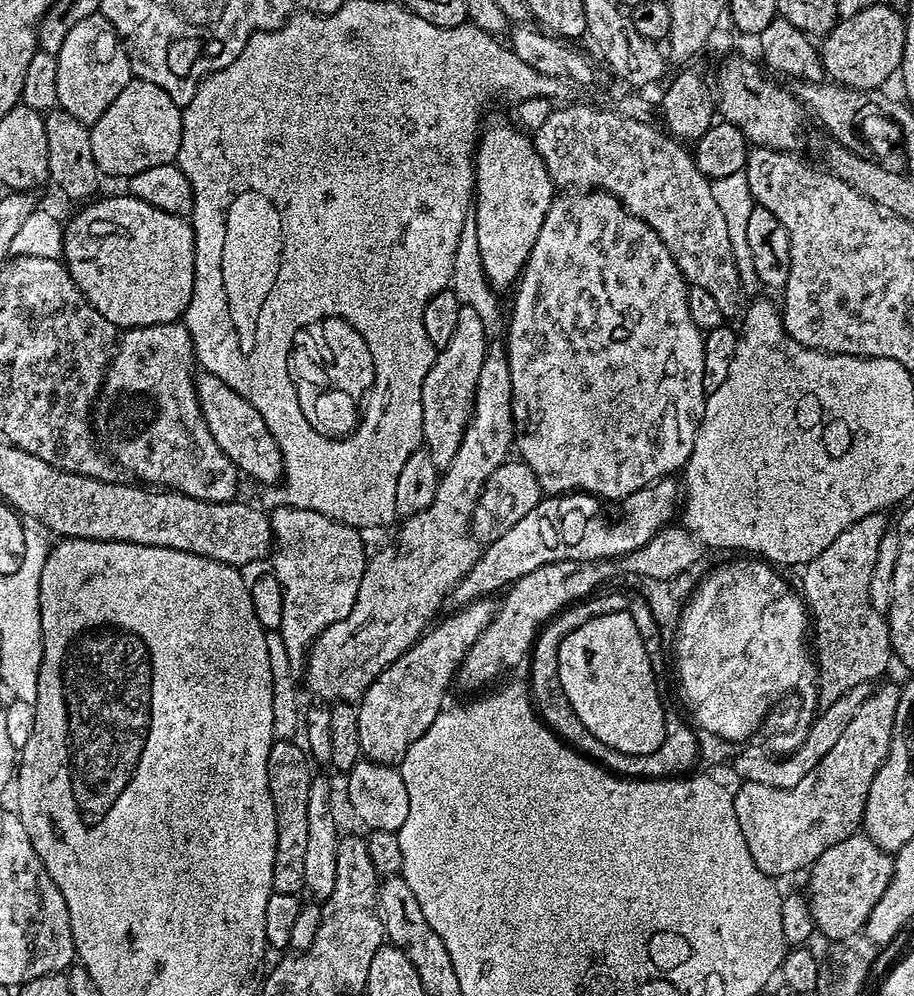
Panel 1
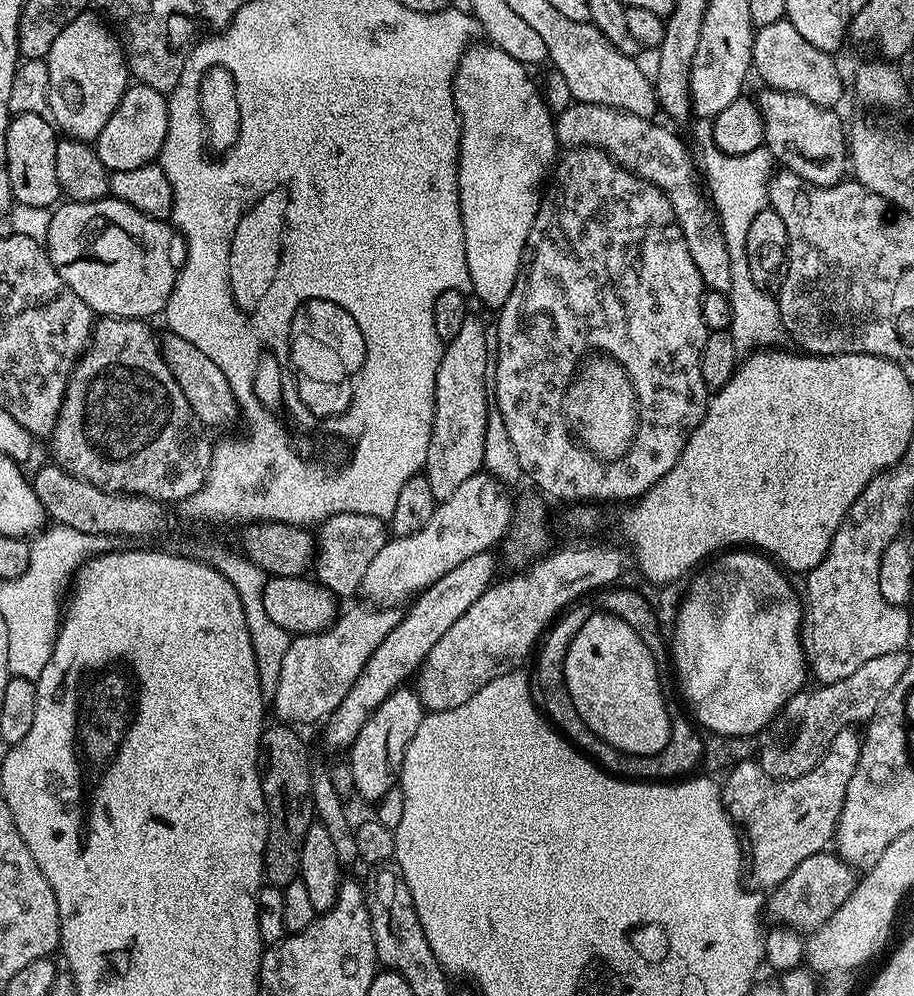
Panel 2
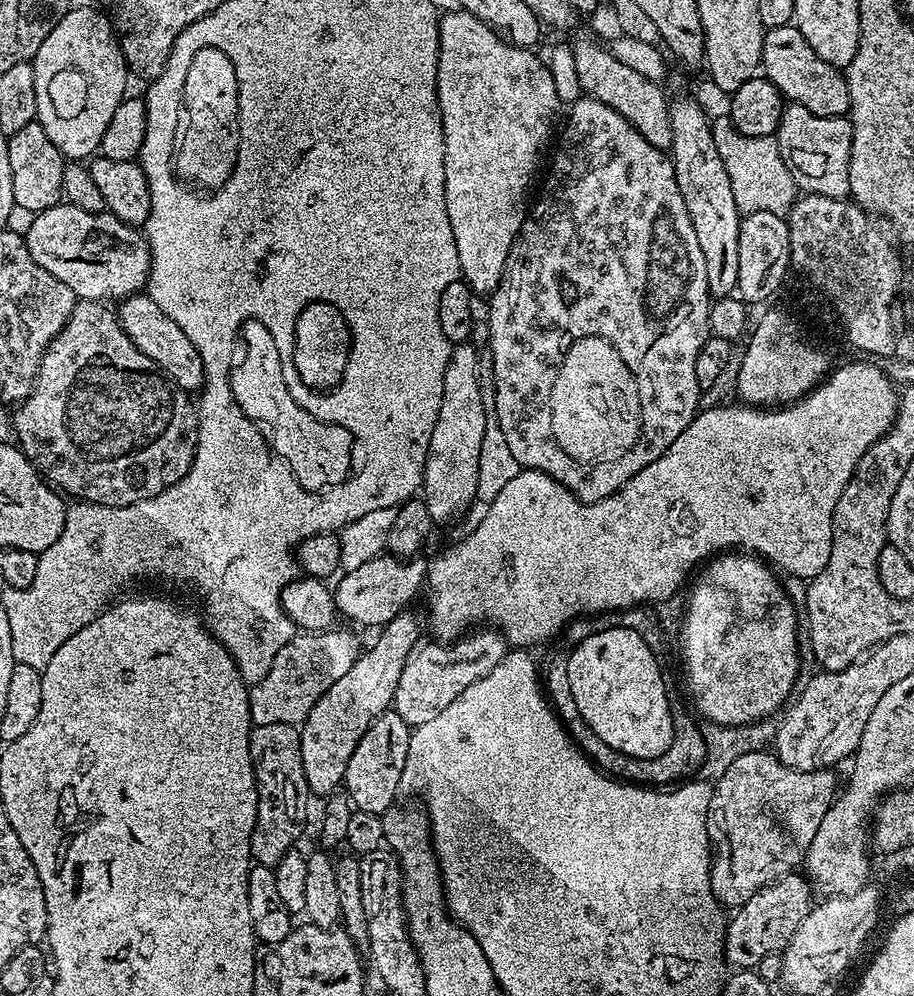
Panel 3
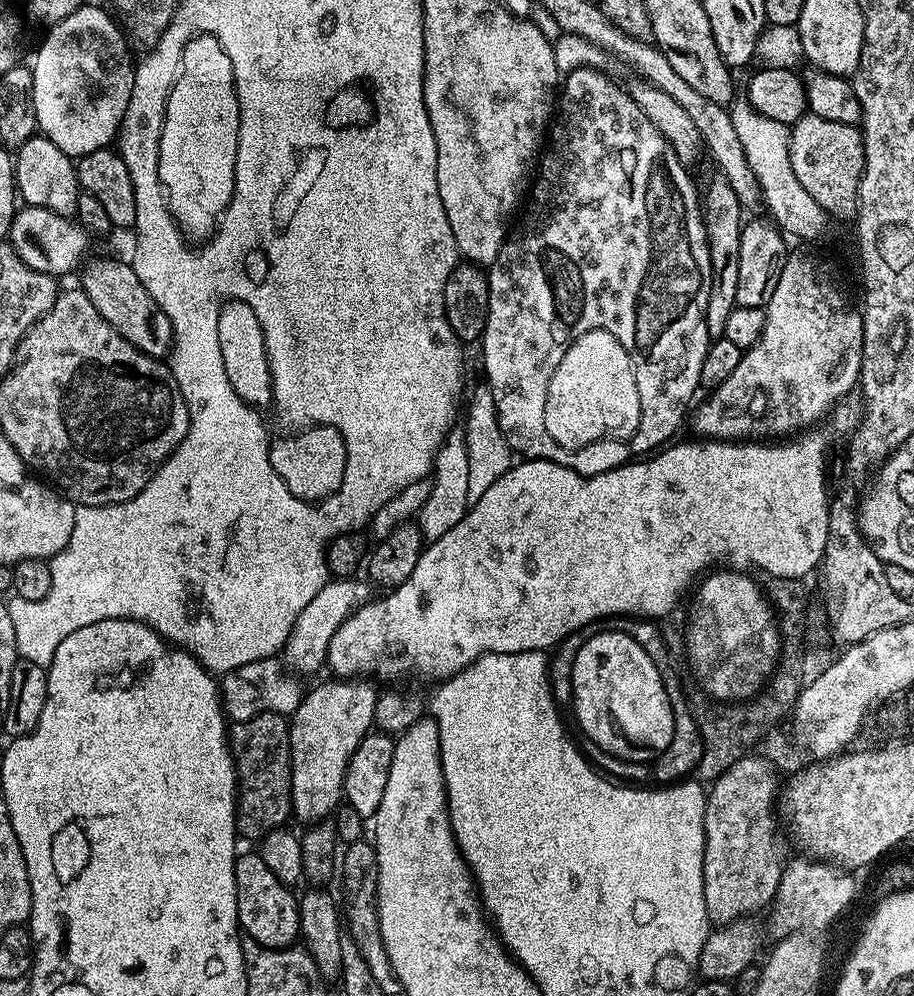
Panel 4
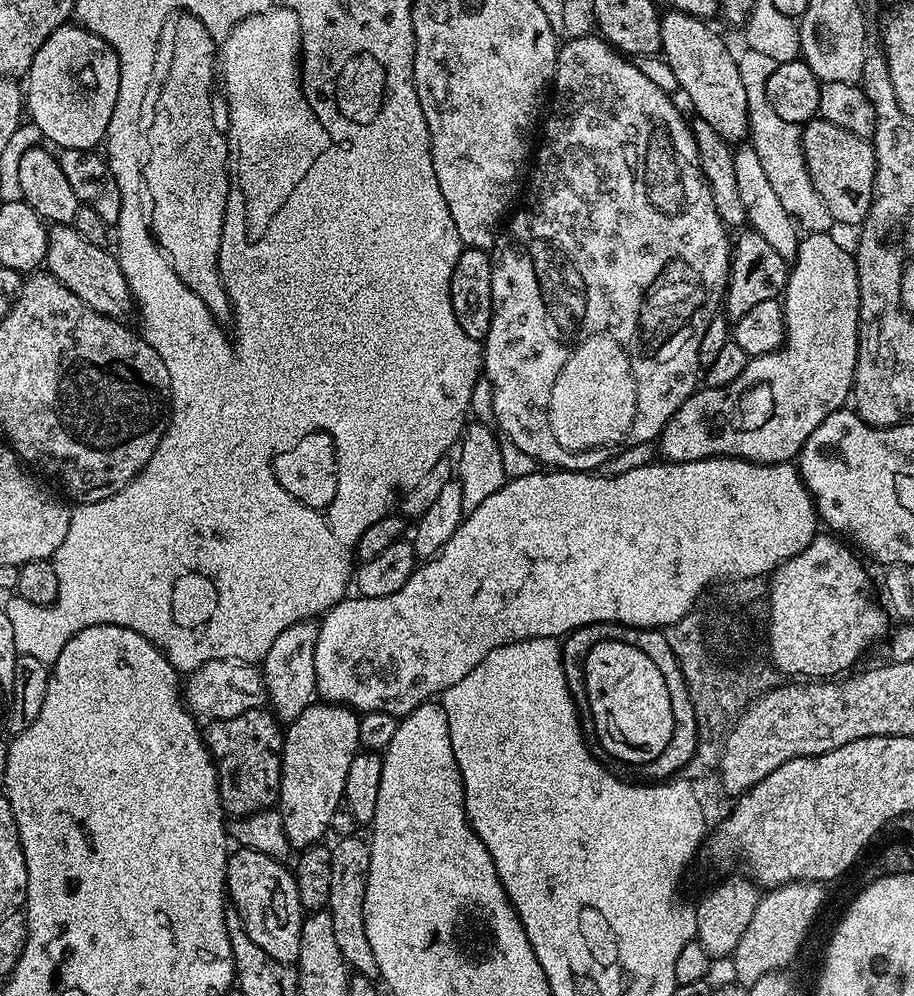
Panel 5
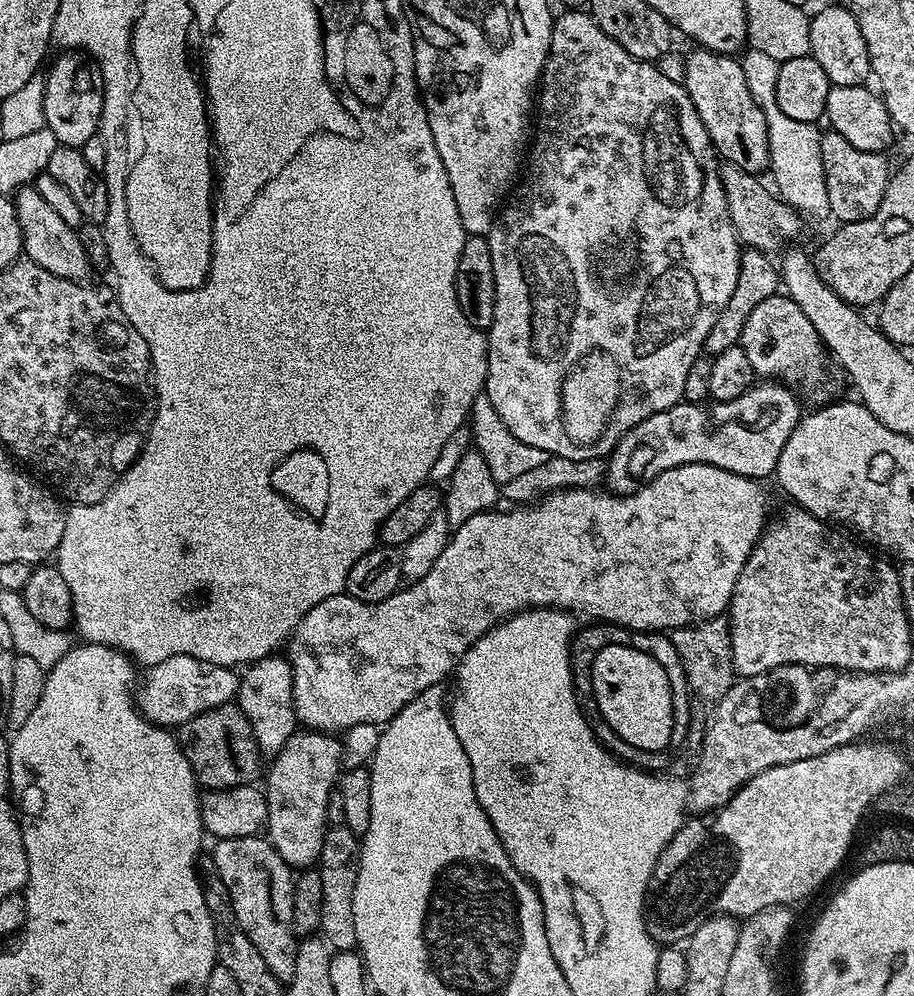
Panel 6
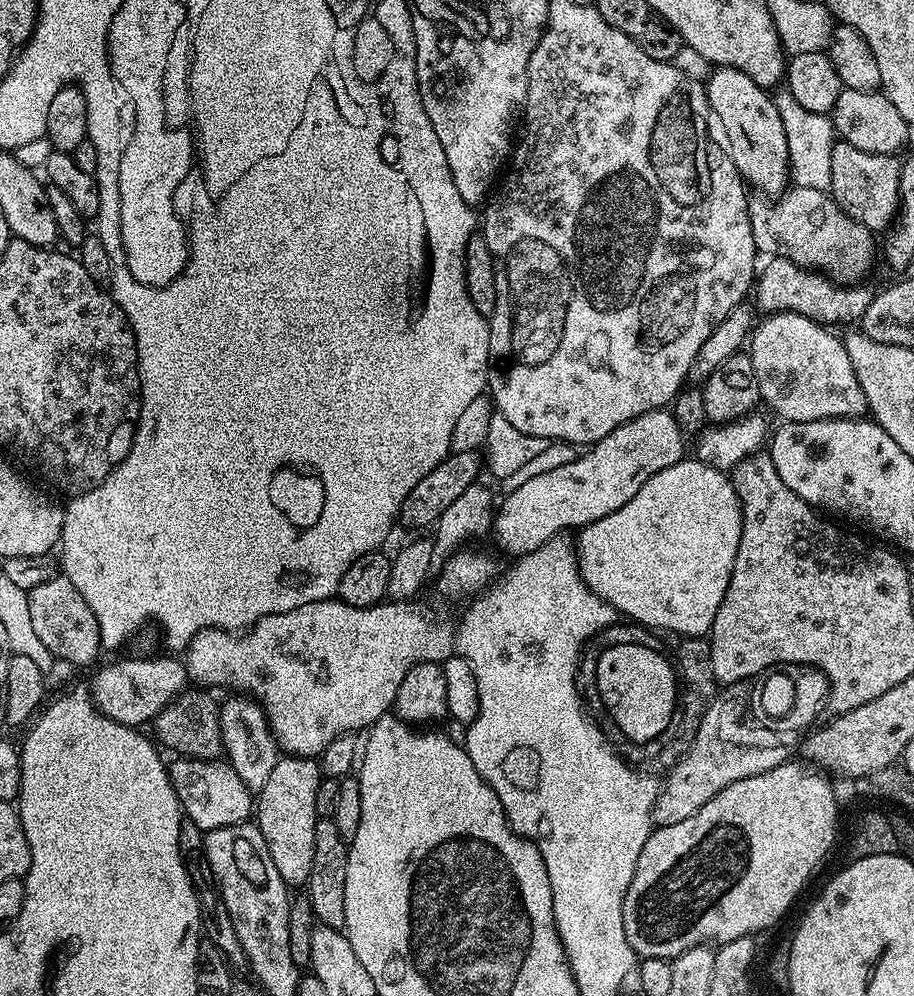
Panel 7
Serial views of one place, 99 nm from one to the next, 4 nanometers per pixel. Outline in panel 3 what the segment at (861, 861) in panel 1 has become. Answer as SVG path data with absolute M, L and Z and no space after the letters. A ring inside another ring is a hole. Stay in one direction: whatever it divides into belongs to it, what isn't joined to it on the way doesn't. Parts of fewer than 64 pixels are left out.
M800 874L781 876L731 913L724 933L724 959L733 964L733 969L755 969L762 958L783 953L790 938L794 938L794 930L802 926L802 918L814 906L813 885L803 875L796 875Z

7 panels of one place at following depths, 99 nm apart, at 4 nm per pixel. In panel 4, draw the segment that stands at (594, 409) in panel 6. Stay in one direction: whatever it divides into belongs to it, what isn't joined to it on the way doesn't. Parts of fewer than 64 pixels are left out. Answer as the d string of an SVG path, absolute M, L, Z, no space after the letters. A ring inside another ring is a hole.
M604 328L584 332L566 350L554 378L550 378L550 390L546 394L546 430L554 442L569 450L587 449L587 444L599 440L624 440L636 435L640 425L640 395L636 367L630 354L614 334Z

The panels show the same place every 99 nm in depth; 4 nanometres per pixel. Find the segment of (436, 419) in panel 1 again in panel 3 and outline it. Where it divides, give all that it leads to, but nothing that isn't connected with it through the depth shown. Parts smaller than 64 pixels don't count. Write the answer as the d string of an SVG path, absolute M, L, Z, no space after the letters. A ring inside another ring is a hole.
M469 342L453 347L452 357L446 366L442 406L438 406L438 422L434 422L434 430L430 434L422 499L436 526L454 519L468 503L476 500L479 451L487 416L478 386L479 351L474 345Z

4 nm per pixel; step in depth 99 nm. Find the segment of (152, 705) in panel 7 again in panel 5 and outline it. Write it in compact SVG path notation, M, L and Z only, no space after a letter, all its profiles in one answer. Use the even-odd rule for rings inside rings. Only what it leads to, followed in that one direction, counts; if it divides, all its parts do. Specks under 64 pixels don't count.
M211 660L202 665L201 668L193 670L183 681L182 699L188 711L201 721L211 722L226 718L238 718L238 714L246 714L246 710L254 710L265 703L264 677L253 665L242 664L239 660Z

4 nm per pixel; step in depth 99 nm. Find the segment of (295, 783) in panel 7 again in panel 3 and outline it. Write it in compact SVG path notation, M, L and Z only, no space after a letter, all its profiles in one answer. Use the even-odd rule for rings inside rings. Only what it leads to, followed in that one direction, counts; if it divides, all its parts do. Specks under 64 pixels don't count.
M405 610L399 612L389 624L383 625L379 629L376 641L372 645L365 647L360 653L360 657L354 662L354 666L350 666L350 670L346 670L346 674L342 674L342 678L338 678L338 682L334 682L334 686L330 686L330 690L326 690L326 694L322 696L314 704L314 710L310 710L310 714L304 719L303 724L299 725L300 729L300 749L302 750L302 770L306 770L306 782L308 783L309 793L313 797L320 796L319 798L327 798L337 791L343 785L344 775L346 774L346 766L350 762L350 754L354 754L354 746L358 746L358 742L362 738L362 734L366 734L369 726L378 719L383 712L389 711L392 706L392 699L394 698L394 690L398 690L398 677L402 675L402 666L406 666L408 657L412 655L414 649L421 643L420 640L420 624L422 628L422 620L412 613L412 610Z

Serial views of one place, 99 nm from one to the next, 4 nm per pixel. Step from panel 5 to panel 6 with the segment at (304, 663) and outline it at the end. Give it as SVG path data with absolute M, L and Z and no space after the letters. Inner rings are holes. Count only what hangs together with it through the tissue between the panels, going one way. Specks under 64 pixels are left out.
M273 654L247 665L240 676L235 703L246 714L256 745L265 757L277 756L298 730L296 709L292 706L292 668L283 655Z

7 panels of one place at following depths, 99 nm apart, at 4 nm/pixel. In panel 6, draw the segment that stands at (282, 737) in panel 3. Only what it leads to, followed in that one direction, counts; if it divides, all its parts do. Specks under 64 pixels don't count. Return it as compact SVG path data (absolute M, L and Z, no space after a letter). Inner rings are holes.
M235 702L198 714L190 723L179 725L178 739L180 749L192 763L192 769L196 771L197 781L205 789L236 788L239 784L253 783L259 772L261 775L260 747L256 745L246 714L242 714L240 705Z

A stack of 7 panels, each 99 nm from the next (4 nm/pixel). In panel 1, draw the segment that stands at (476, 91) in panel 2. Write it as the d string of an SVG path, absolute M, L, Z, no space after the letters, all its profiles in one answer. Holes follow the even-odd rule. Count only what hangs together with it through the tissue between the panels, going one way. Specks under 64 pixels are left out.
M515 123L492 124L483 129L476 146L474 219L482 269L497 293L511 289L530 258L534 238L542 230L546 210L554 199L554 183L536 152L533 137Z

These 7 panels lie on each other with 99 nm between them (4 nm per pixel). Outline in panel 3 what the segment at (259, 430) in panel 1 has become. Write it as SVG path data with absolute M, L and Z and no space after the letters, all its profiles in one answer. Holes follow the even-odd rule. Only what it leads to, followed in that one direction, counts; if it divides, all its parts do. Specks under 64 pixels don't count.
M137 294L125 296L118 304L118 315L122 330L160 368L161 372L168 377L172 383L177 384L181 390L189 394L196 394L204 387L204 367L202 366L202 354L194 350L194 342L186 338L186 333L182 331L182 326L174 322L174 318L169 318L162 311L162 306L154 302L154 298L147 294Z

